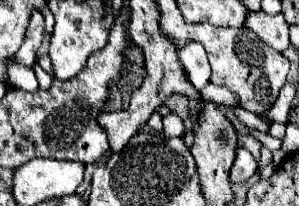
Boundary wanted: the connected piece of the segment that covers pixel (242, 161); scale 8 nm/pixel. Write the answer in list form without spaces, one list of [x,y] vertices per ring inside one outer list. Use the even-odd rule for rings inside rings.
[[[239,147],[235,163],[233,163],[233,169],[231,169],[231,181],[233,183],[245,183],[255,175],[257,169],[259,169],[259,165],[253,159],[253,155],[247,149]]]

